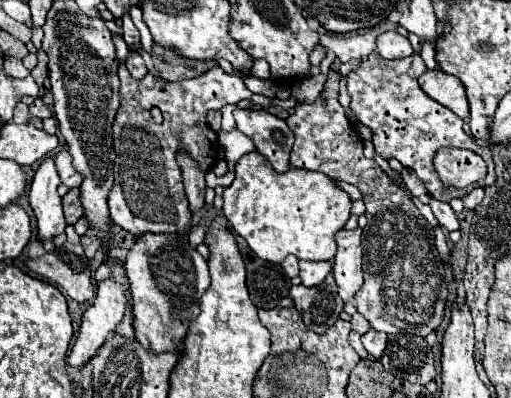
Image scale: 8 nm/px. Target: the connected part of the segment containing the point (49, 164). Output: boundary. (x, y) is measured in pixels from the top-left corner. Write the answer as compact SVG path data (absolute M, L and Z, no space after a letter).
M47 157L37 169L31 187L29 187L29 203L37 217L39 239L53 241L57 235L65 233L65 217L61 207L61 197L57 195L59 173L51 157Z

